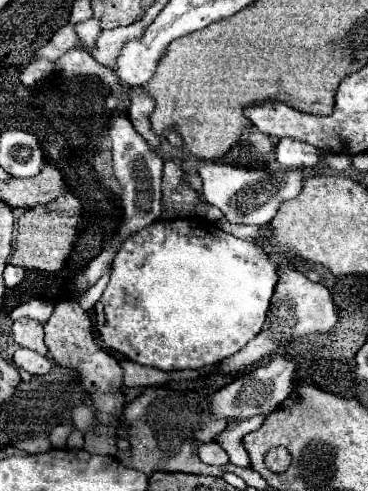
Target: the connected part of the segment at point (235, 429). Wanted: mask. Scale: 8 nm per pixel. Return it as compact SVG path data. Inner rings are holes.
M252 417L252 419L246 419L246 421L228 423L226 429L218 435L218 439L214 439L230 455L230 463L240 465L240 467L250 465L250 459L248 459L246 451L242 449L242 437L246 433L254 431L262 421L264 421L264 417Z

